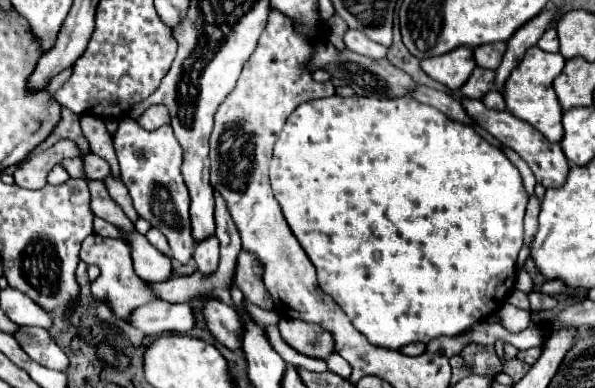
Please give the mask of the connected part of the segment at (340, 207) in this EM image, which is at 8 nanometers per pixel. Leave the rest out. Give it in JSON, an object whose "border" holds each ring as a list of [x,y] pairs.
{"border":[[[332,95],[326,99],[306,101],[288,117],[276,145],[274,159],[270,165],[270,183],[274,197],[278,199],[282,213],[296,235],[298,243],[310,257],[318,273],[320,289],[330,295],[340,309],[348,315],[350,323],[366,335],[366,339],[376,347],[400,349],[408,343],[430,343],[438,337],[454,337],[478,321],[486,321],[494,315],[516,283],[516,259],[522,249],[524,239],[524,211],[528,195],[522,185],[518,169],[502,153],[502,149],[490,145],[472,127],[460,125],[448,119],[442,111],[416,103],[412,97],[398,99],[376,99],[376,97],[340,97]]]}

